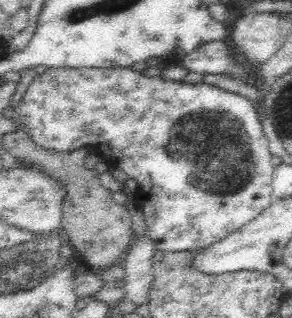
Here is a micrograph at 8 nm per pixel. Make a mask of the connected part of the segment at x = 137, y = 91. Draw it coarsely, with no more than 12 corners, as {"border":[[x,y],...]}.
{"border":[[47,68],[36,145],[136,181],[156,252],[273,203],[248,98],[131,68]]}

